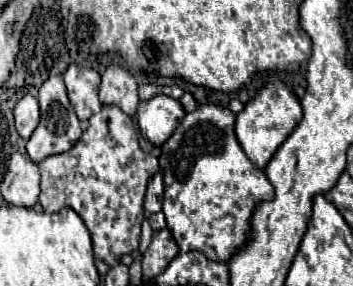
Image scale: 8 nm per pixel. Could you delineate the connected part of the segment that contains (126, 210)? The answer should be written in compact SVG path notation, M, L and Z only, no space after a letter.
M103 105L103 109L89 119L89 127L81 139L67 153L43 159L39 171L39 203L47 213L71 207L89 229L97 259L103 259L107 265L117 265L121 255L139 249L145 219L143 197L147 181L159 171L159 161L139 147L131 117L117 105Z

